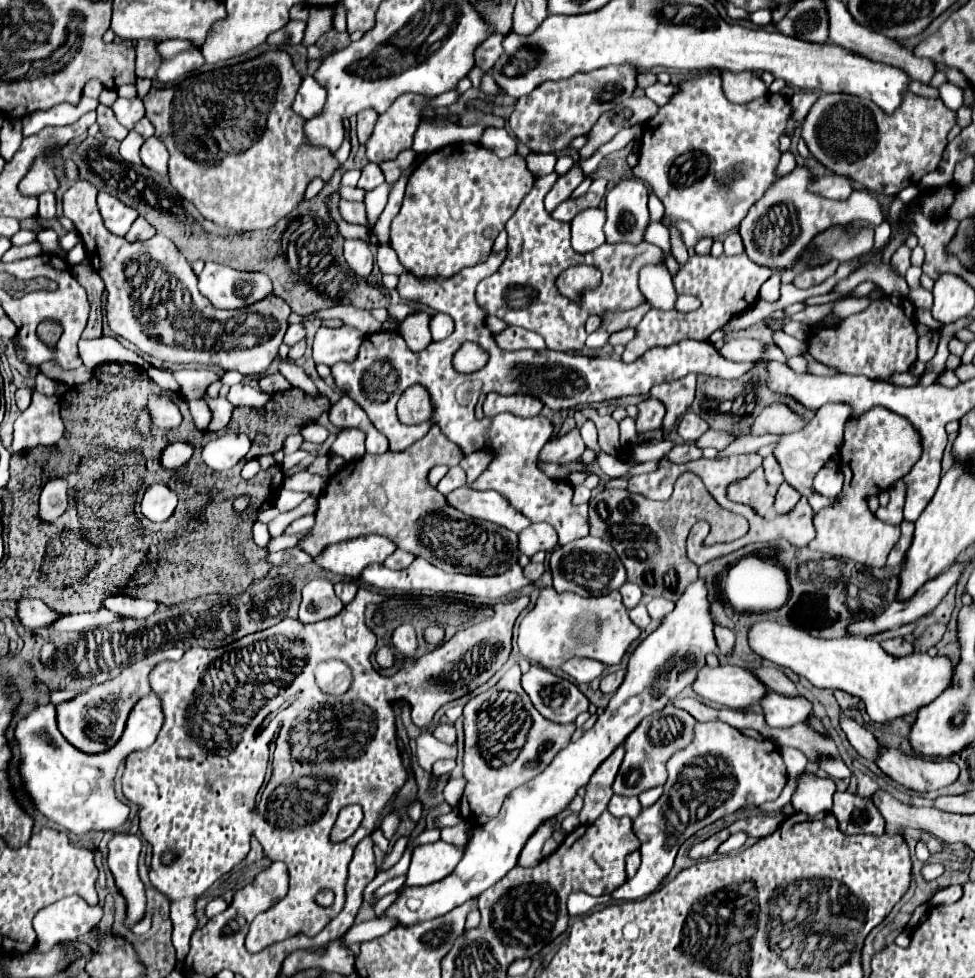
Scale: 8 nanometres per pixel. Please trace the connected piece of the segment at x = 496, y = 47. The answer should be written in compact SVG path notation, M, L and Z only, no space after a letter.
M492 35L488 37L484 43L478 45L478 49L474 51L476 57L476 65L484 71L490 71L492 65L496 63L496 59L500 57L502 51L502 35Z

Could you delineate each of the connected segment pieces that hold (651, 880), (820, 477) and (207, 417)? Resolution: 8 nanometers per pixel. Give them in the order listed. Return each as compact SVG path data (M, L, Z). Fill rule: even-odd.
M720 721L698 723L696 739L668 761L668 783L664 785L662 799L658 799L654 807L644 809L640 819L634 819L634 833L642 843L642 865L632 879L610 895L610 899L634 901L652 893L670 873L680 845L690 835L724 815L744 809L744 803L762 805L778 799L786 785L786 777L780 749L772 741L756 741L746 737L740 729Z
M822 467L814 479L814 489L824 497L836 497L842 489L842 475L838 467Z
M188 401L194 423L198 429L207 429L212 419L212 413L204 401Z

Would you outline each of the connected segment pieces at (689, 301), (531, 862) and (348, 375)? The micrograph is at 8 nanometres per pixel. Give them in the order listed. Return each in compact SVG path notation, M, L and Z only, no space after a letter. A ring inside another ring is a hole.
M678 295L678 303L676 309L678 311L694 311L700 307L700 301L696 297L686 297L686 295Z
M550 817L546 819L532 835L530 839L526 841L522 853L520 853L520 859L518 859L518 865L522 867L534 867L542 861L542 845L548 837L552 837L554 833L554 823L556 823L556 817Z
M506 251L492 253L486 263L478 263L476 267L468 267L456 273L452 279L416 279L412 273L400 275L398 293L405 300L424 303L440 313L452 315L456 323L456 331L444 341L432 341L424 351L412 353L398 331L378 331L364 337L362 347L352 363L336 363L332 367L332 377L340 389L346 391L372 419L374 427L384 433L390 441L392 451L404 451L418 439L422 439L430 431L430 423L422 425L402 425L396 413L396 401L412 383L420 383L430 389L432 403L436 407L434 421L440 425L442 433L454 441L462 453L474 453L478 449L492 449L494 461L488 469L472 483L474 489L496 489L510 499L510 503L526 515L532 523L546 521L550 523L558 537L560 545L570 543L578 537L586 537L590 533L588 521L588 505L572 505L572 487L560 487L558 481L548 479L536 467L536 455L552 435L552 423L548 419L522 419L514 415L498 415L498 417L478 419L474 417L474 405L482 393L496 391L500 395L532 395L538 397L552 411L574 409L576 405L600 403L608 399L618 399L624 395L648 395L648 391L664 381L682 379L688 373L706 373L716 377L740 377L752 363L734 363L718 355L714 345L706 341L684 341L672 347L654 347L646 351L634 363L624 363L620 359L600 359L600 357L584 357L562 351L502 351L492 343L492 335L484 325L486 313L476 307L474 289L476 285L492 275L500 263L504 261ZM464 341L474 341L482 349L488 351L488 363L474 373L458 373L452 367L452 357L460 349Z

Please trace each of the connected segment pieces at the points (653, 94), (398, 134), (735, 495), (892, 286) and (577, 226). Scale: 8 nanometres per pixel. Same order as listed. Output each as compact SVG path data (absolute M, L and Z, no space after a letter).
M654 83L654 85L650 85L650 87L646 89L646 97L650 97L654 103L658 103L658 105L662 107L664 103L668 103L668 99L670 99L672 91L676 91L676 87L674 87L672 83L670 83L670 85Z
M455 90L440 93L440 95L436 95L436 97L432 99L416 93L414 93L414 95L406 93L406 95L398 97L398 99L394 101L394 105L392 105L386 113L382 113L382 115L378 117L378 123L376 123L376 127L374 127L374 133L372 133L372 137L368 139L368 143L366 143L366 157L368 157L372 163L384 163L384 161L396 159L396 155L398 155L400 151L412 147L412 139L414 139L414 133L416 133L416 129L418 129L418 125L420 125L420 115L422 115L422 111L424 111L426 107L430 107L430 109L434 110L449 107L456 99L458 99L458 93L456 93Z
M754 469L748 477L728 485L728 499L736 503L746 503L756 509L756 513L766 515L774 503L774 495L768 491L768 483L764 479L764 469Z
M882 263L878 267L868 265L868 267L860 267L854 273L850 273L846 279L842 279L832 293L848 293L852 291L856 285L860 285L862 281L872 281L876 283L886 295L908 295L910 289L904 281L904 277L898 277L892 267L888 263Z
M596 207L596 209L586 209L582 213L578 213L572 219L572 247L578 253L588 253L594 251L596 247L600 247L602 243L606 243L606 235L604 235L604 209Z

